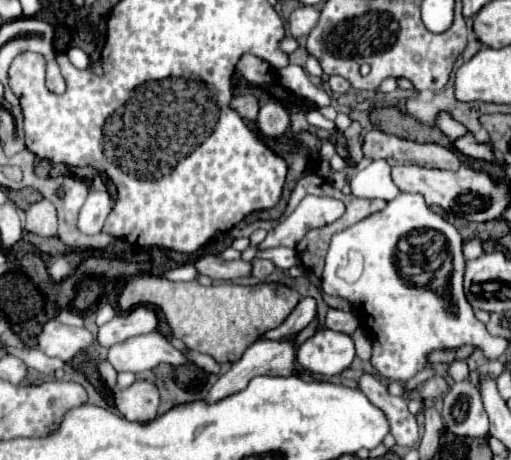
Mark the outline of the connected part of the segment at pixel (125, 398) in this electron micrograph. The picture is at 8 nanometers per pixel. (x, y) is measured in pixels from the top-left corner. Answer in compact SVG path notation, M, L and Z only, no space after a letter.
M135 381L131 387L115 393L115 407L127 421L147 423L157 417L159 389L149 381Z

